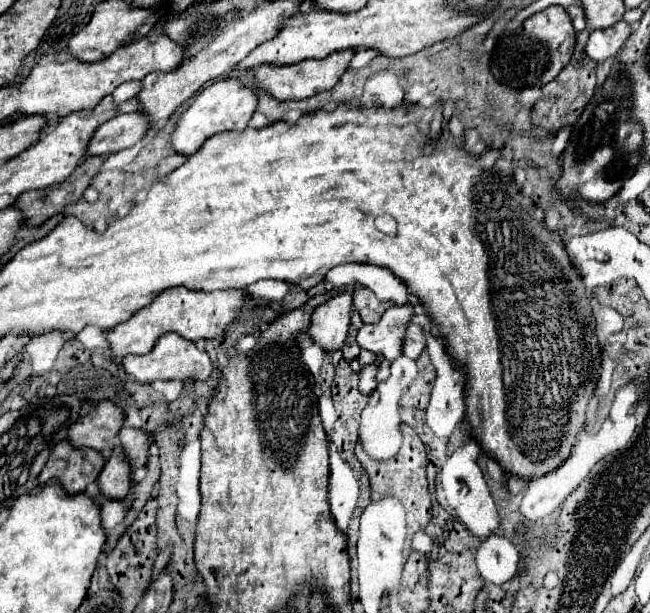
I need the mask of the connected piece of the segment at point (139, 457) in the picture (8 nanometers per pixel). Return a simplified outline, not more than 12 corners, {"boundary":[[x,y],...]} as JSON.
{"boundary":[[122,427],[120,439],[130,469],[144,467],[152,437],[134,427]]}

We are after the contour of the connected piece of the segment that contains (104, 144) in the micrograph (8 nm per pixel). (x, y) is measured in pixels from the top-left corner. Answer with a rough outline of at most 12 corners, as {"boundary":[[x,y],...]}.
{"boundary":[[140,113],[102,123],[86,147],[88,157],[128,149],[146,135]]}

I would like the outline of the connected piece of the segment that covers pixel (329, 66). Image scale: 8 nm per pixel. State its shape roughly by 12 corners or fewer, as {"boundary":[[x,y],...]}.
{"boundary":[[354,51],[294,67],[258,67],[256,85],[278,101],[332,89]]}

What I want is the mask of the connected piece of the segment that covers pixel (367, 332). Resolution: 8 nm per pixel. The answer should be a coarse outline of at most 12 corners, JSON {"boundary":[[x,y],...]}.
{"boundary":[[414,305],[386,309],[358,331],[358,345],[394,361]]}

